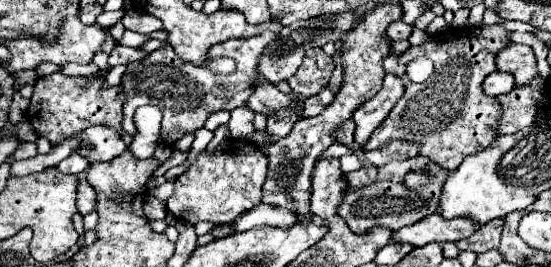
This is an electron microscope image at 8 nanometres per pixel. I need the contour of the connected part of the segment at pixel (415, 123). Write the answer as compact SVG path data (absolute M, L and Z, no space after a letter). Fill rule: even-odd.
M500 25L448 29L440 35L432 35L432 41L410 47L404 55L384 59L384 71L394 73L404 81L406 93L390 111L390 115L376 127L362 151L372 151L396 139L412 141L420 145L420 155L432 159L446 171L454 171L466 155L478 153L490 147L498 137L500 103L496 97L488 97L482 91L486 75L496 71L496 53L506 47L508 31ZM416 57L428 57L434 61L434 73L424 83L412 83L406 75L406 63Z

